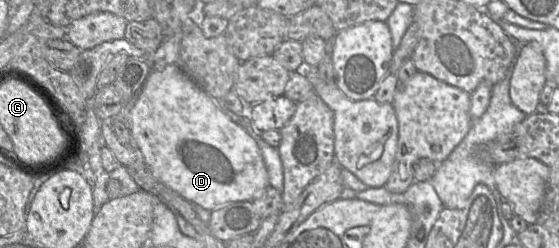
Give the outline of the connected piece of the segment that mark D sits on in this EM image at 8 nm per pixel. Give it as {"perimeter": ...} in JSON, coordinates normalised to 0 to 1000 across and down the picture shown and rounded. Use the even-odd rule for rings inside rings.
{"perimeter":[[[317,258],[299,262],[292,286],[268,290],[252,355],[250,383],[234,444],[234,484],[236,512],[233,532],[236,560],[243,593],[252,609],[254,637],[268,677],[274,710],[345,823],[354,823],[370,847],[383,847],[406,819],[449,810],[483,746],[479,690],[458,565],[390,431],[379,395],[347,323],[331,298]]]}

